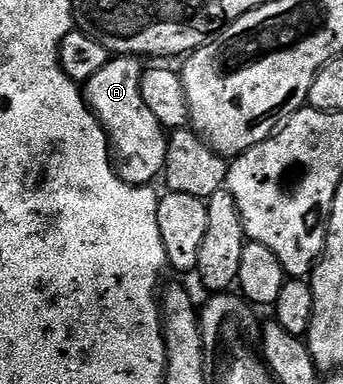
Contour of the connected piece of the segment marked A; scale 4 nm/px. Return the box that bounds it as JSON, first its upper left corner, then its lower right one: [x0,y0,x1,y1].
[84,56,169,185]

